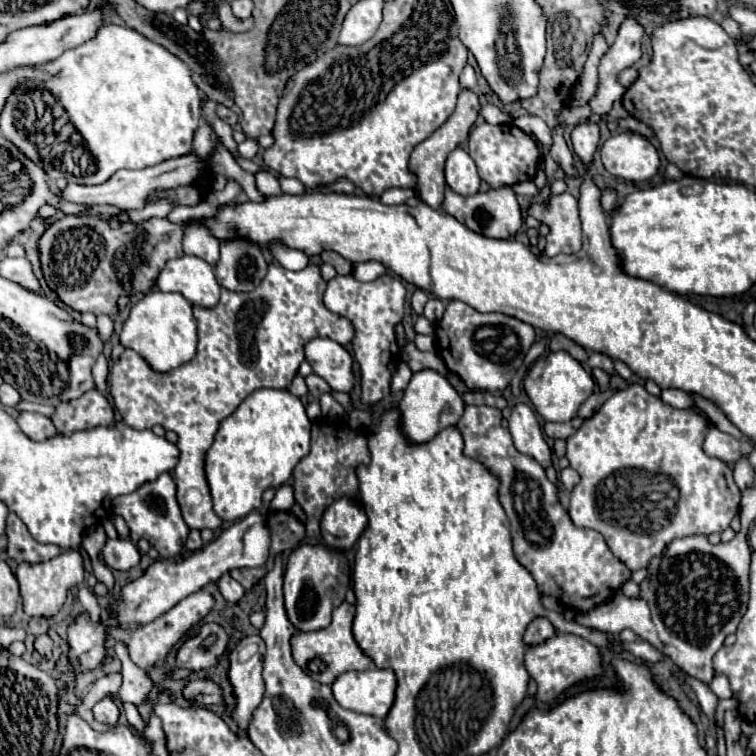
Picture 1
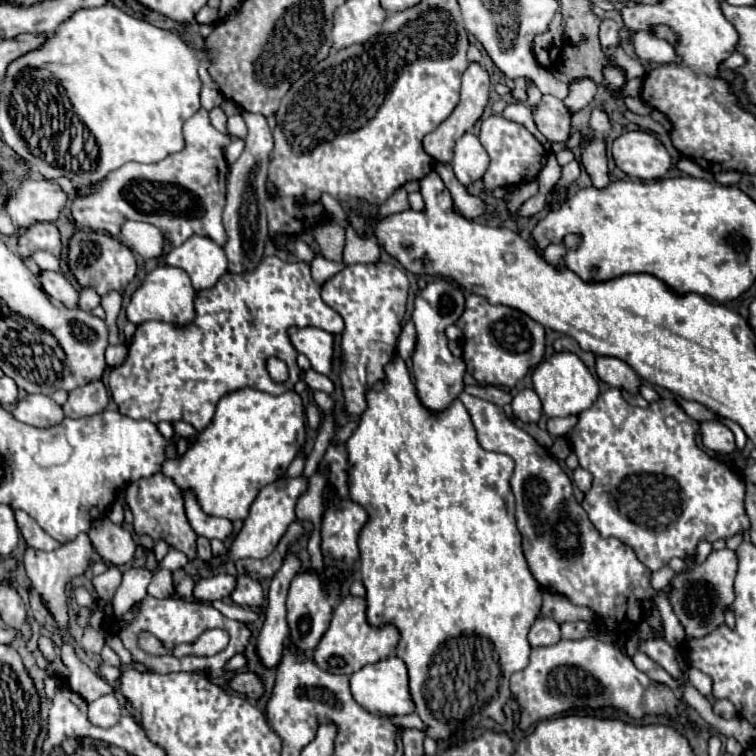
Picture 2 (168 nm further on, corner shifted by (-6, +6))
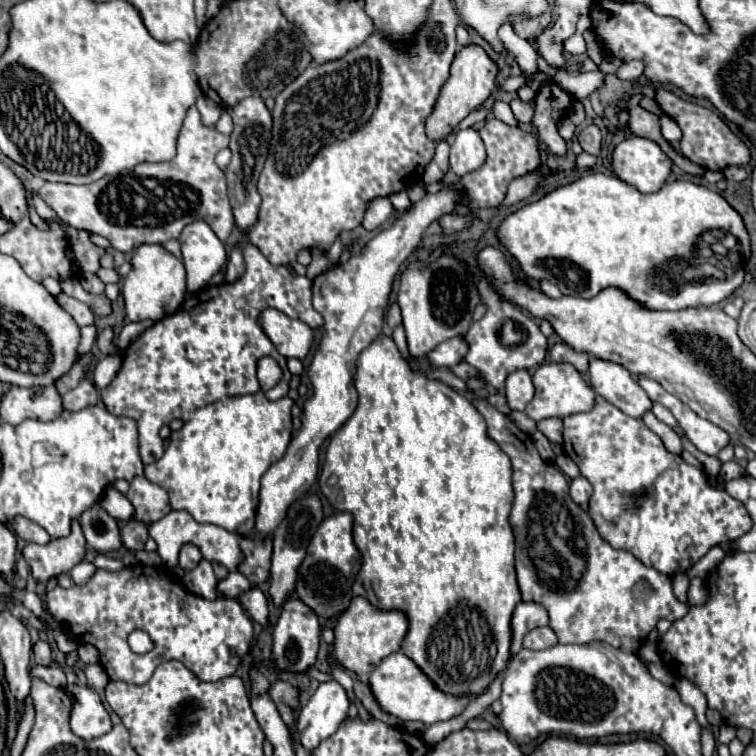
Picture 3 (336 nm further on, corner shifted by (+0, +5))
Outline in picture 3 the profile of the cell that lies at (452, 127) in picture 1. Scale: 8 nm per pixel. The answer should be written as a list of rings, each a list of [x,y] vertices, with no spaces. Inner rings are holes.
[[[464,45],[456,51],[456,57],[450,67],[450,77],[440,89],[440,95],[436,99],[434,111],[426,119],[426,133],[432,141],[440,141],[450,135],[450,131],[468,115],[472,113],[478,105],[482,105],[496,89],[496,75],[498,75],[498,65],[488,57],[488,53],[480,45]]]

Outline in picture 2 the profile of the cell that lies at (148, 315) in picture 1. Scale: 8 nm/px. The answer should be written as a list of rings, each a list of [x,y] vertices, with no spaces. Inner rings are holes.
[[[158,266],[146,276],[144,284],[132,294],[132,302],[126,308],[126,316],[136,326],[140,326],[146,320],[160,320],[174,326],[186,326],[186,324],[192,324],[196,318],[194,296],[196,296],[196,290],[192,288],[190,278],[184,270],[174,266]]]

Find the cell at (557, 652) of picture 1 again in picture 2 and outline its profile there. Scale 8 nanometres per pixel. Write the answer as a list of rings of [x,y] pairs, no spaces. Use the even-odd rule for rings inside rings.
[[[592,636],[532,648],[530,664],[522,672],[514,674],[510,684],[512,694],[522,706],[520,728],[528,728],[538,720],[562,714],[570,708],[596,710],[602,706],[622,708],[634,718],[640,718],[642,714],[670,714],[682,724],[686,722],[684,706],[668,686],[650,680],[626,654],[618,650],[618,646]]]

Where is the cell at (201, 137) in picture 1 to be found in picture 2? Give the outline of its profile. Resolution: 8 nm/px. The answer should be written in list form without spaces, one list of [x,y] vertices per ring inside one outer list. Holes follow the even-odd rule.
[[[204,108],[184,124],[184,138],[184,150],[174,152],[156,164],[128,162],[116,172],[110,172],[106,180],[102,180],[102,188],[98,192],[84,194],[72,202],[70,210],[74,220],[86,228],[120,236],[120,224],[130,218],[158,226],[170,236],[174,246],[180,246],[194,234],[224,246],[226,232],[222,226],[222,208],[228,172],[224,148],[230,144],[230,138],[212,126]]]

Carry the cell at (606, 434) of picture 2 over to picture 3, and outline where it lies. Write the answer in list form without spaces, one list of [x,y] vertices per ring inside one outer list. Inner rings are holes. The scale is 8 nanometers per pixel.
[[[596,397],[596,407],[588,413],[576,413],[576,415],[570,415],[564,419],[564,453],[578,465],[582,477],[586,477],[592,487],[594,487],[594,493],[592,493],[592,499],[590,499],[590,517],[592,521],[596,523],[600,535],[614,547],[614,549],[624,549],[628,553],[632,553],[640,563],[644,563],[646,567],[654,567],[656,571],[664,573],[664,575],[676,575],[684,569],[690,569],[694,563],[698,563],[714,545],[726,545],[726,543],[732,543],[734,539],[738,539],[740,535],[744,535],[748,531],[748,527],[752,527],[752,519],[748,519],[748,511],[744,511],[744,505],[742,503],[736,503],[736,499],[732,499],[726,491],[720,491],[716,489],[714,485],[710,485],[708,477],[704,471],[688,465],[680,455],[672,455],[664,449],[660,437],[656,433],[652,433],[642,419],[632,419],[628,417],[626,413],[622,413],[618,407],[614,407],[612,403],[608,403],[606,399],[602,397]]]

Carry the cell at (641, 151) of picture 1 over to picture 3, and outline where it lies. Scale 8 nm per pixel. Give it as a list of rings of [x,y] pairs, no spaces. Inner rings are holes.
[[[628,137],[614,149],[612,171],[640,193],[656,193],[672,173],[672,161],[658,143]]]

